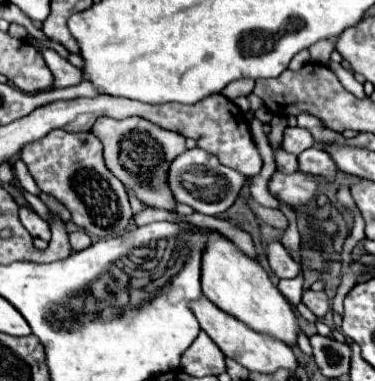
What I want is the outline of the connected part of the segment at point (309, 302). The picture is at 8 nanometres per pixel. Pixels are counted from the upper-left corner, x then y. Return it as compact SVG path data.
M305 290L305 292L303 292L303 304L305 304L317 318L323 318L323 316L331 310L331 302L329 302L329 298L327 298L325 292Z

